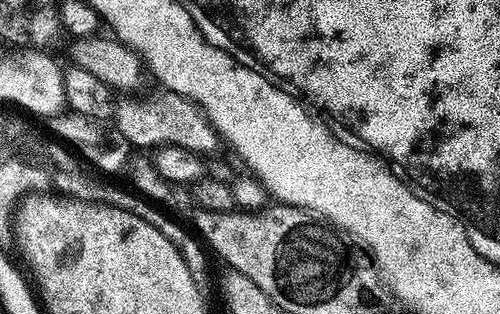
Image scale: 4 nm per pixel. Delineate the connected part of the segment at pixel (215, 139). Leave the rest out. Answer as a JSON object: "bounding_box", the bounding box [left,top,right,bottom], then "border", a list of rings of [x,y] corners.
{"bounding_box":[114,94,222,154],"border":[[[163,94],[153,100],[132,98],[129,104],[121,103],[117,107],[114,126],[132,143],[133,149],[152,148],[159,150],[165,146],[178,146],[187,152],[209,154],[222,144],[221,137],[210,117],[194,100],[188,100],[179,94]]]}

